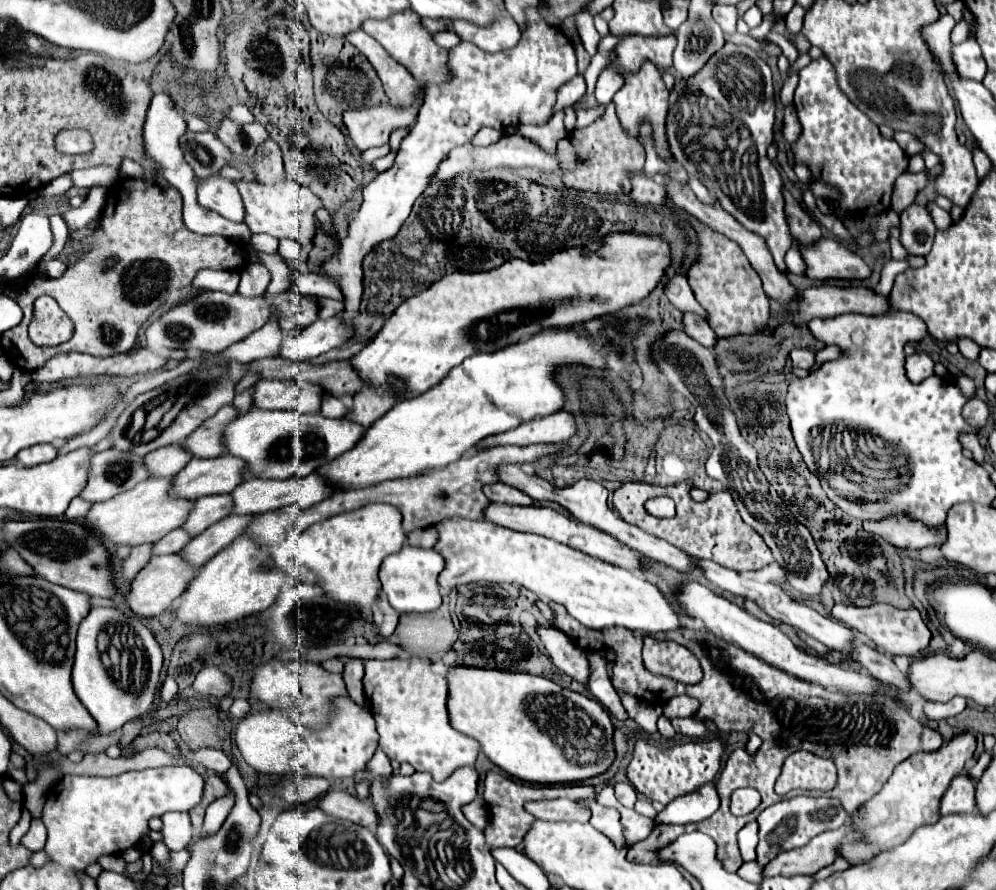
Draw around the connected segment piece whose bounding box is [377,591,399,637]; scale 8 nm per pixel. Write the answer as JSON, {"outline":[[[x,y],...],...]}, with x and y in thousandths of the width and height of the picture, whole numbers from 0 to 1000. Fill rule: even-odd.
{"outline":[[[383,664],[380,672],[379,682],[384,688],[383,697],[385,697],[380,707],[380,713],[382,716],[391,716],[397,709],[401,694],[397,685],[391,680],[385,664]]]}

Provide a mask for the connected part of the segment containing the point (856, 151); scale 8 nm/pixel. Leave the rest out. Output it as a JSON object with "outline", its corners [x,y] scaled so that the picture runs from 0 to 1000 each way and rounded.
{"outline":[[[823,63],[819,67],[815,67],[809,76],[803,79],[803,92],[801,92],[801,101],[797,106],[797,119],[799,119],[799,128],[801,135],[805,139],[805,151],[801,153],[799,160],[795,160],[795,173],[797,173],[797,184],[807,184],[815,200],[819,204],[827,204],[835,211],[839,211],[843,216],[843,225],[841,231],[845,238],[855,238],[855,236],[863,236],[863,220],[867,227],[867,240],[884,240],[888,234],[894,234],[894,220],[896,220],[896,211],[898,204],[904,196],[910,193],[912,189],[912,175],[910,171],[900,162],[900,157],[892,157],[884,151],[884,146],[880,144],[880,139],[876,139],[849,108],[847,103],[843,103],[841,94],[839,94],[839,85],[837,85],[837,76],[835,72]]]}

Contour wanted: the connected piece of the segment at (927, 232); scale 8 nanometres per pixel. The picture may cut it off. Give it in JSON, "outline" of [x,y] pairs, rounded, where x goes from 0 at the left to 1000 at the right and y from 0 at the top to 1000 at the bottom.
{"outline":[[[914,229],[906,240],[904,240],[904,272],[906,276],[920,288],[930,288],[938,263],[940,263],[940,252],[934,243],[932,229]]]}

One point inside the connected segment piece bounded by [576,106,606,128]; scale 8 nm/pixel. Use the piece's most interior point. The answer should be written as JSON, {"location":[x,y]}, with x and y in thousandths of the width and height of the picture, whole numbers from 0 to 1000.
{"location":[587,131]}

